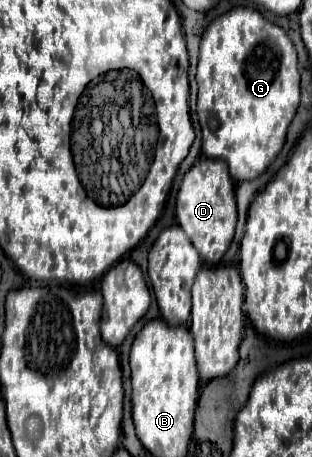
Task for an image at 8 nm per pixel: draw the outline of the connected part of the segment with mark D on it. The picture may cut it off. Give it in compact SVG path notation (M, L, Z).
M199 157L197 163L185 173L177 195L175 213L177 213L177 223L191 239L203 263L219 265L233 241L235 223L237 223L235 183L229 179L229 171L225 171L225 163L221 163L221 159Z

